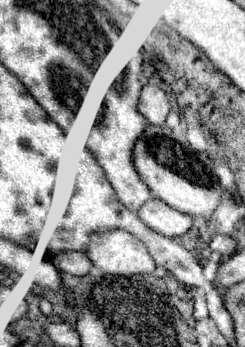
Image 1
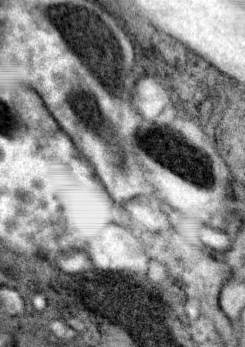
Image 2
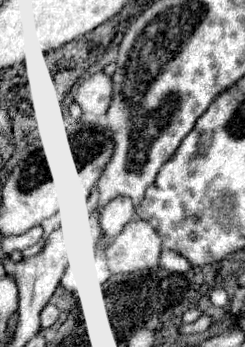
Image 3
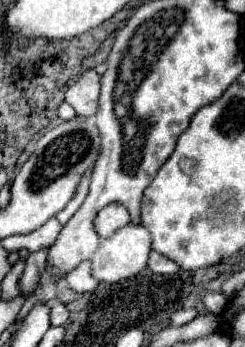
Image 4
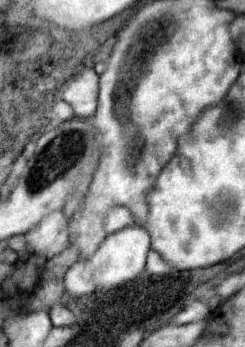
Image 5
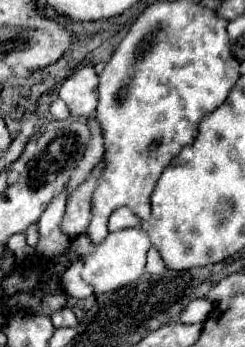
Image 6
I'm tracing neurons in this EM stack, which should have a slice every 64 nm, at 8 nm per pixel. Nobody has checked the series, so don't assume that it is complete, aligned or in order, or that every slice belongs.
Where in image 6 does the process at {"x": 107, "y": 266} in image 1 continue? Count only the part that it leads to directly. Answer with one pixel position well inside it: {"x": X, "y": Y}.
{"x": 120, "y": 260}

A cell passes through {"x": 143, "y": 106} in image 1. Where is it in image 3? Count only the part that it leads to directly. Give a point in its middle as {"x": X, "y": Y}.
{"x": 93, "y": 96}

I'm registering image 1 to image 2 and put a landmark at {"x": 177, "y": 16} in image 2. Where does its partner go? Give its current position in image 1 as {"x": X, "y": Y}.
{"x": 187, "y": 22}

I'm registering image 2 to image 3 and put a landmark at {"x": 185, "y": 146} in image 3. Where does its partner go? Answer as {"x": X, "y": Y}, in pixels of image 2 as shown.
{"x": 67, "y": 148}

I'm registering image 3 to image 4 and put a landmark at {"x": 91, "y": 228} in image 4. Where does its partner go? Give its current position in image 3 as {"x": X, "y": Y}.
{"x": 104, "y": 225}

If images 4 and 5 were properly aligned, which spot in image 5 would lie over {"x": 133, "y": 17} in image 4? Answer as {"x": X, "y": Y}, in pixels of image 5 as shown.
{"x": 133, "y": 17}

